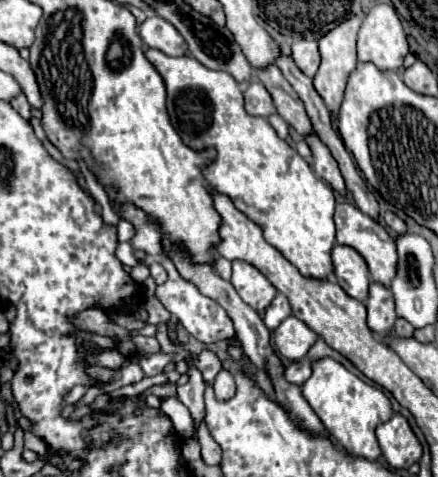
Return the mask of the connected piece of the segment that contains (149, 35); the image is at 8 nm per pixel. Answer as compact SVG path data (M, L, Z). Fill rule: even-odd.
M150 16L140 24L140 36L148 48L156 48L168 56L184 56L188 46L178 30L160 16Z

